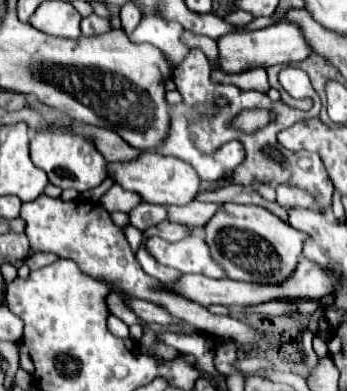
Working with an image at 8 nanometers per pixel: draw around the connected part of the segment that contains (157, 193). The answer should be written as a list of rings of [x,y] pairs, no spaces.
[[[145,152],[145,158],[137,158],[137,162],[129,162],[129,166],[109,164],[109,176],[113,176],[125,190],[137,192],[149,204],[187,206],[201,192],[201,180],[193,166],[179,158],[165,158],[155,152]]]

